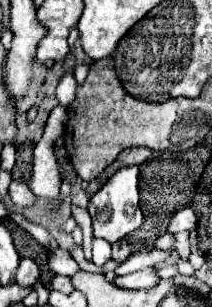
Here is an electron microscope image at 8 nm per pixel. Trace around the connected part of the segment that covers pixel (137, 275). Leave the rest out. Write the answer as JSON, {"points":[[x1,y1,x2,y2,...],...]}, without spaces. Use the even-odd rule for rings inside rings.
{"points":[[144,268,138,272,132,272,128,276,118,276,114,278,116,288,126,288,126,290,140,290,140,288,152,288,160,282,160,276,156,274,156,268]]}

